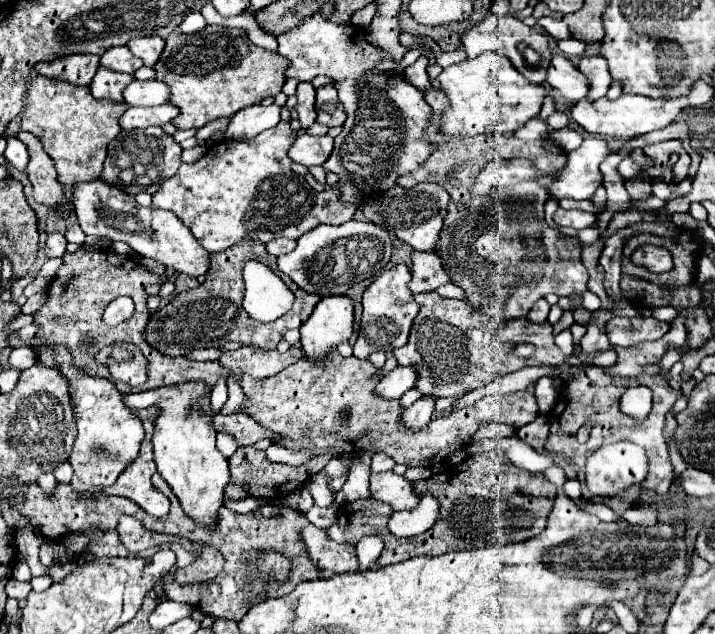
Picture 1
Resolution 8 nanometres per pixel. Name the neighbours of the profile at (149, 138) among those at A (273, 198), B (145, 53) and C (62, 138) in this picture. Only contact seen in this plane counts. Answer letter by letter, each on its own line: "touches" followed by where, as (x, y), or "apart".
A: touches (166, 178)
B: apart
C: touches (107, 152)

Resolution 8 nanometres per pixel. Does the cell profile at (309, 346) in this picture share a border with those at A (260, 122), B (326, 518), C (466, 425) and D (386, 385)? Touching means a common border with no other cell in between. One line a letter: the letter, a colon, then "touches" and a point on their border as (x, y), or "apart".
A: apart
B: apart
C: touches (327, 356)
D: apart

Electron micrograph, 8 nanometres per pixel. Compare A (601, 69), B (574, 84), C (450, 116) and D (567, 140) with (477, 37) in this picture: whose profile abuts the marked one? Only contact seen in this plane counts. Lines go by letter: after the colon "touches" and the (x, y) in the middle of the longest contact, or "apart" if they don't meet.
A: apart
B: touches (547, 65)
C: touches (510, 64)
D: apart

